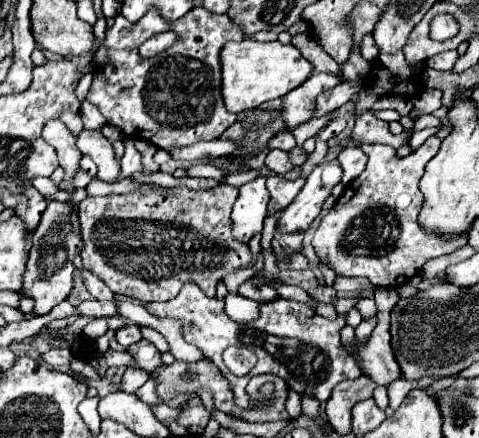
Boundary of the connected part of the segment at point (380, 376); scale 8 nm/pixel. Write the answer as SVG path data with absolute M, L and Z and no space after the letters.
M376 290L374 300L378 304L378 326L370 334L368 340L358 344L352 340L350 346L344 346L344 350L350 354L354 352L354 360L358 362L360 370L370 376L378 386L390 384L392 380L400 378L400 366L394 358L392 346L390 346L390 310L400 300L398 290Z

